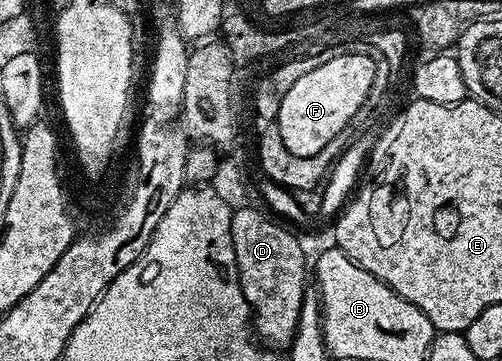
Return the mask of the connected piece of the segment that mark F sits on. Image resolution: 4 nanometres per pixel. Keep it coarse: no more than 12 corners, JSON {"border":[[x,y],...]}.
{"border":[[352,51],[301,75],[277,124],[317,155],[365,103],[373,59]]}

